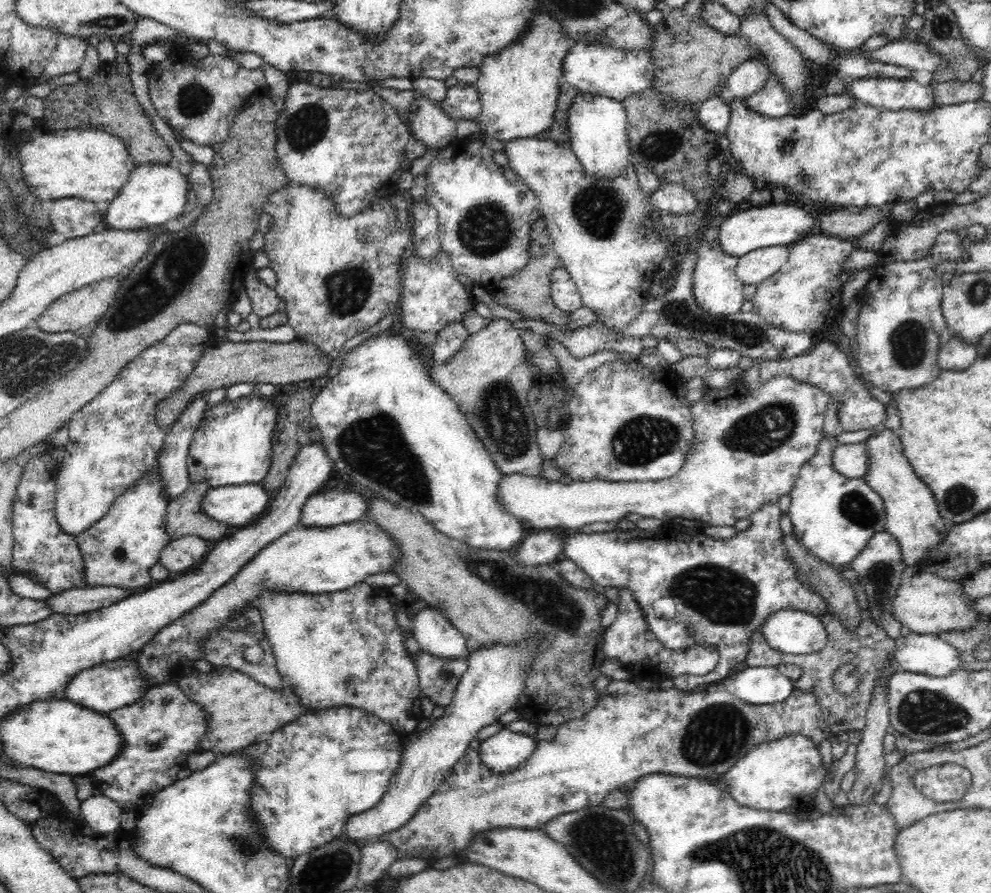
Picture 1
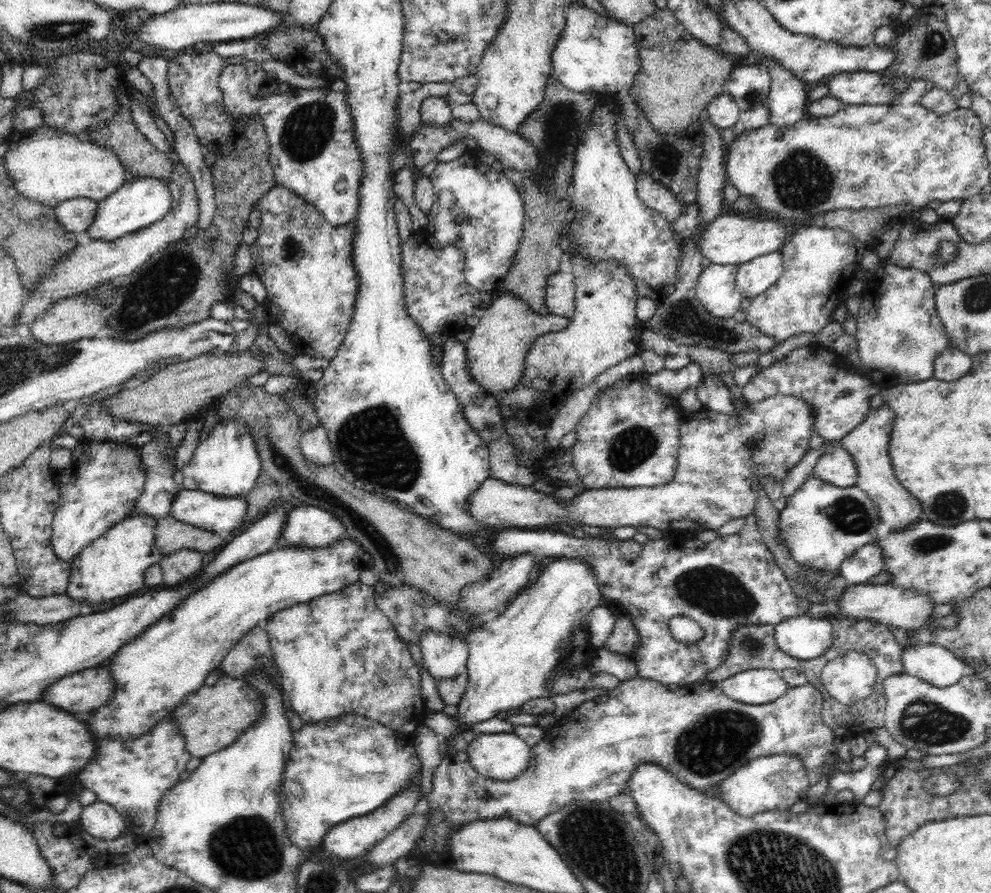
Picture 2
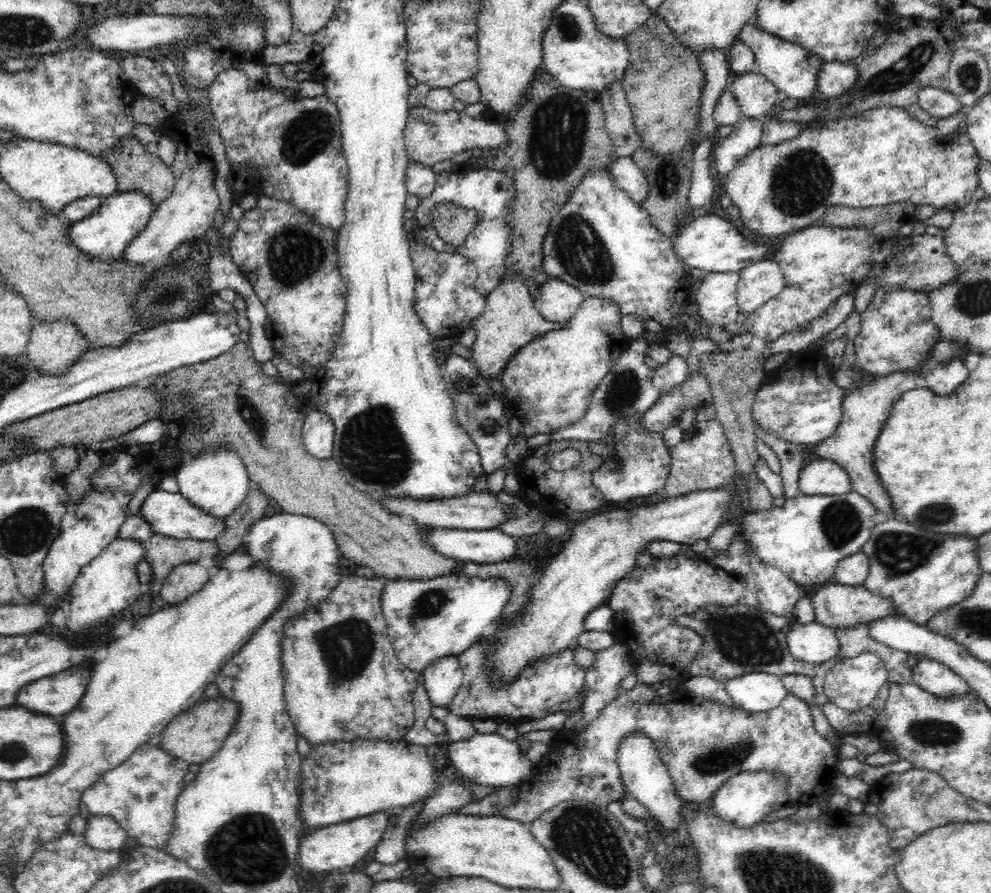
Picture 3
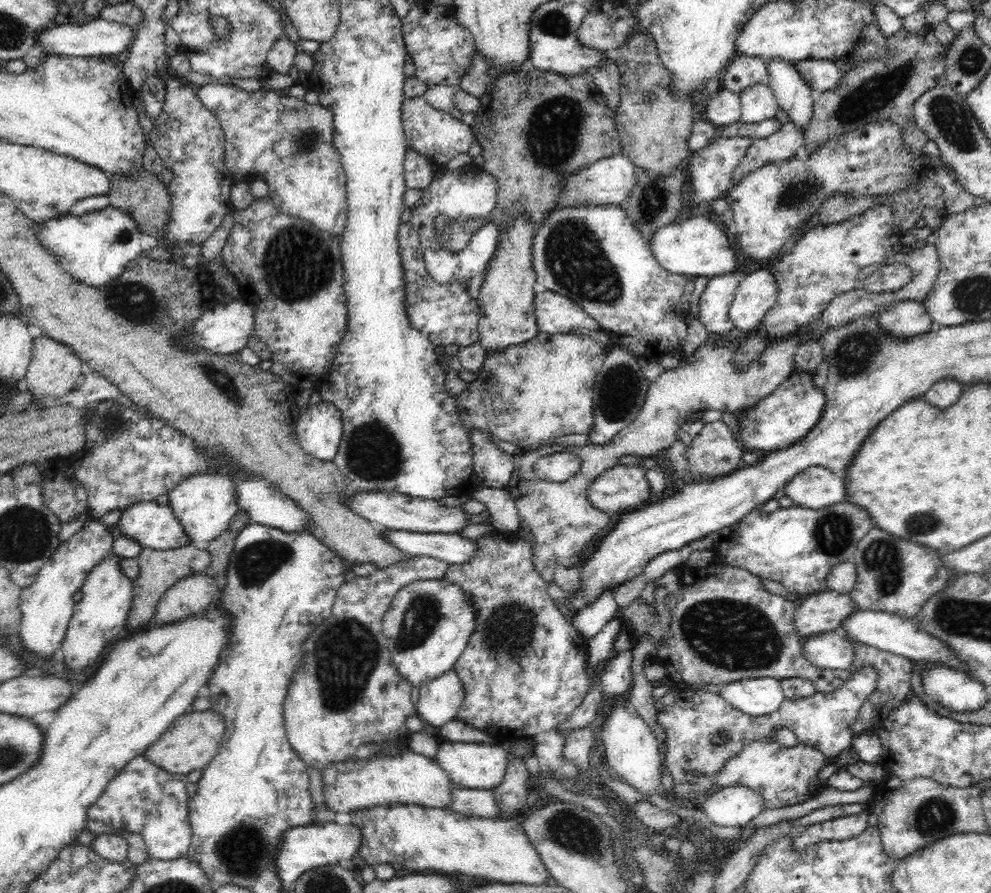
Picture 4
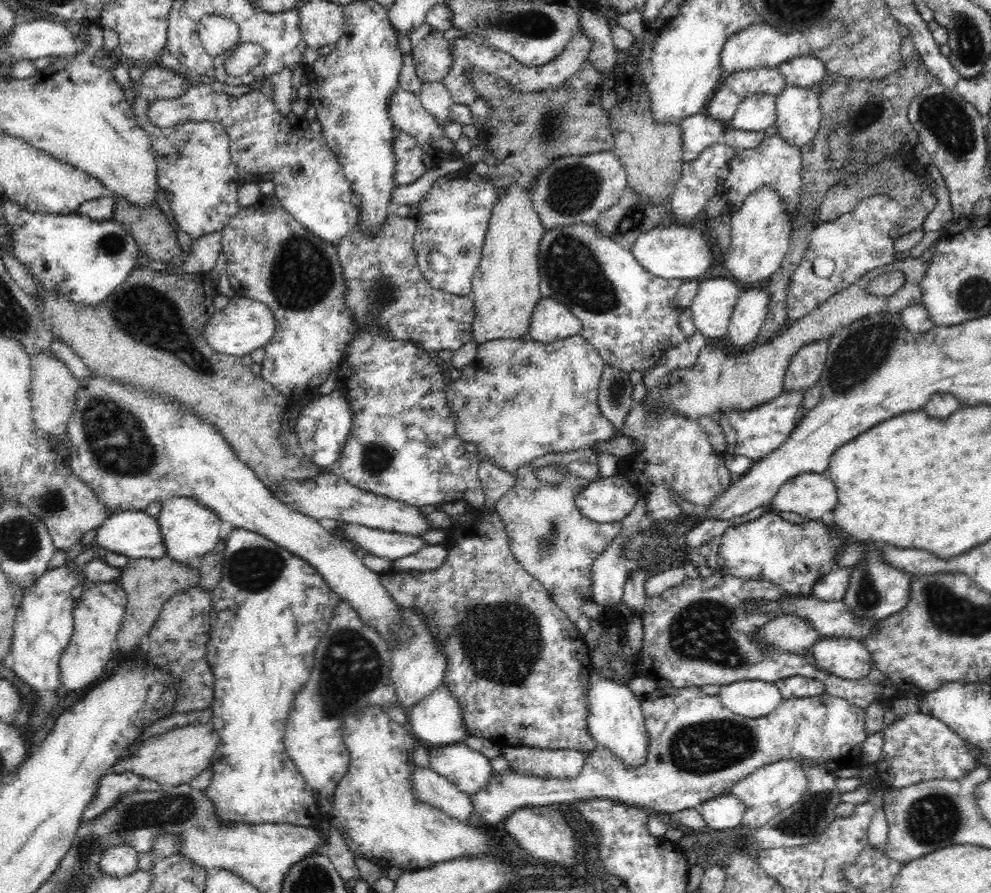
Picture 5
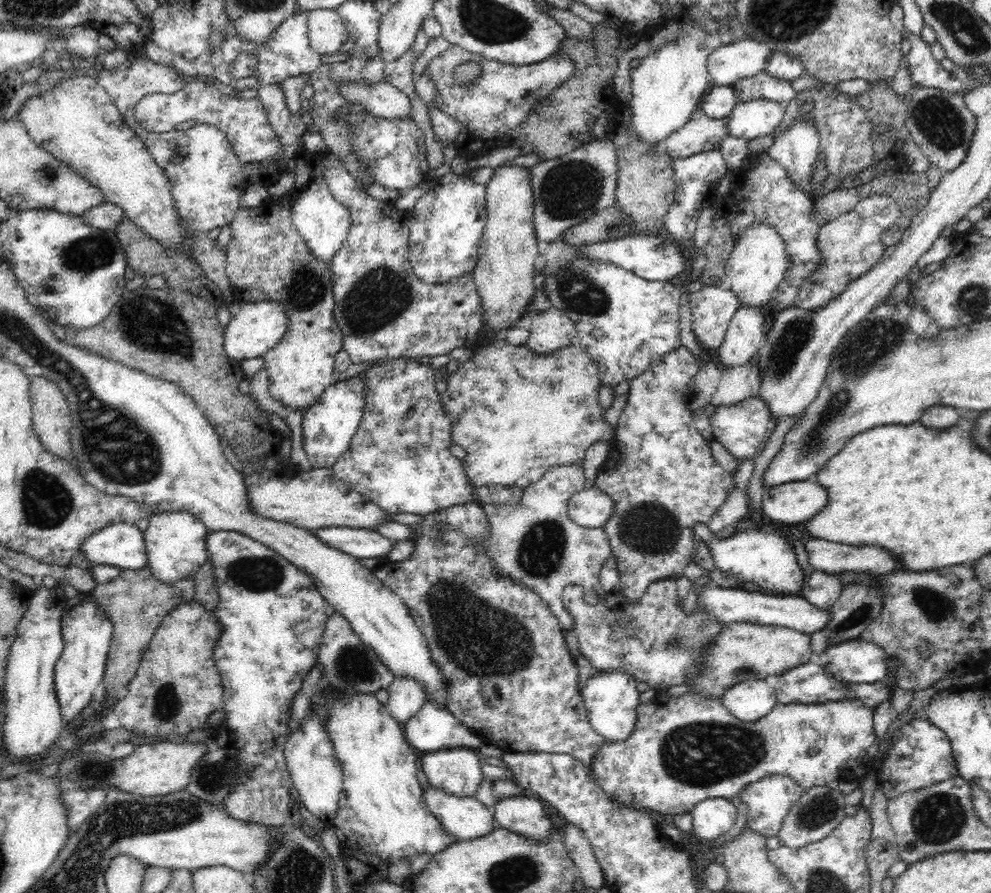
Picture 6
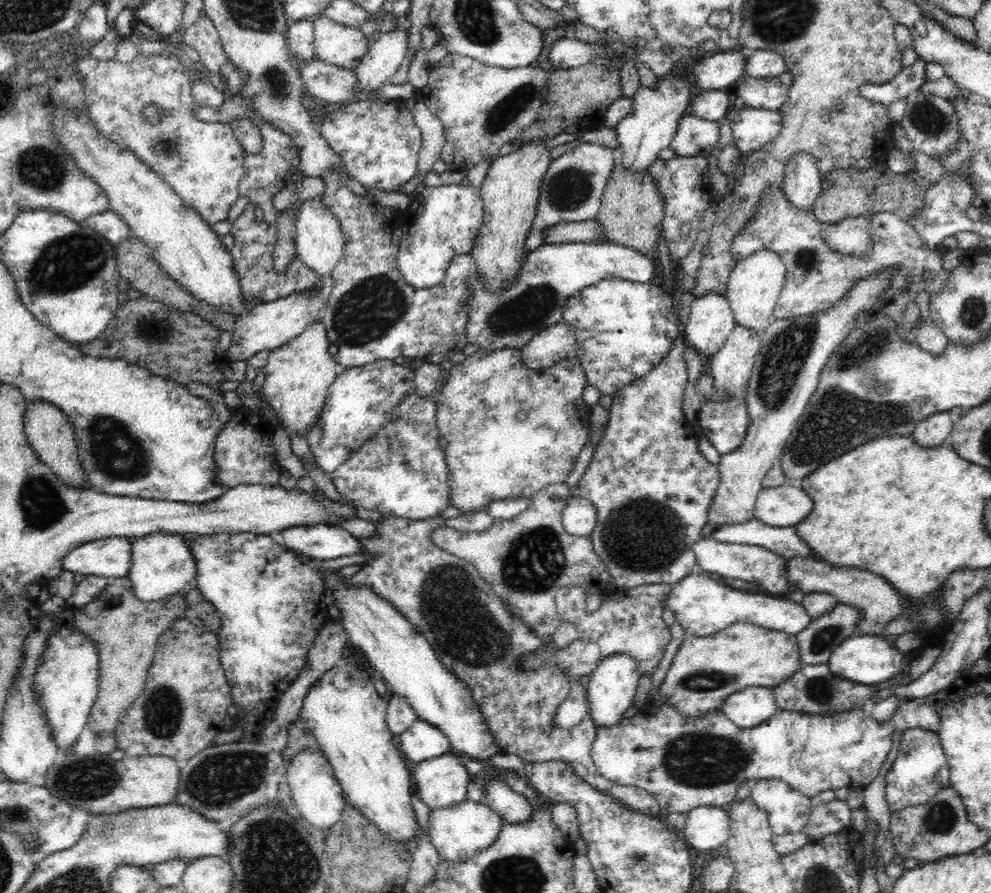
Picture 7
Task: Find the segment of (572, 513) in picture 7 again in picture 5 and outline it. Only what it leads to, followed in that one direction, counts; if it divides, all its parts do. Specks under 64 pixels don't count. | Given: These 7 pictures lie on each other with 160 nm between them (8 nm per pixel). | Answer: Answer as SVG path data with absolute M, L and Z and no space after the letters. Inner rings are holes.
M618 472L612 476L598 477L582 488L576 496L575 505L582 516L594 522L621 522L630 514L640 496L640 489Z

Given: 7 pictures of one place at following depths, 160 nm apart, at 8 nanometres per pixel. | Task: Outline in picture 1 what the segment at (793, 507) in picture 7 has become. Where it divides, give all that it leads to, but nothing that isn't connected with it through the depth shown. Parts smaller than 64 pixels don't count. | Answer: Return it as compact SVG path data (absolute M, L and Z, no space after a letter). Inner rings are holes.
M863 442L838 444L832 451L834 470L844 478L861 478L868 470L868 453Z

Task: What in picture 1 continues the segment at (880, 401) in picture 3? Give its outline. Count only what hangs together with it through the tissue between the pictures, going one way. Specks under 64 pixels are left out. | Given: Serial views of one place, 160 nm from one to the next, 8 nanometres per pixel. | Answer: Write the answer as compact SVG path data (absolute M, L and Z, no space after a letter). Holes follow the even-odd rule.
M886 427L876 429L879 432L863 442L868 453L868 470L863 479L884 501L887 514L885 531L889 532L900 545L902 564L905 567L912 566L943 541L948 526L954 523L940 516L932 491L914 474L911 464L905 457L898 432Z

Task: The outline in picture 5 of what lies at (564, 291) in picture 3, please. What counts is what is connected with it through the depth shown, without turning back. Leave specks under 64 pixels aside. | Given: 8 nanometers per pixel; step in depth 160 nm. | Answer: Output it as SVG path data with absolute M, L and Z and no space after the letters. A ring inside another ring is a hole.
M542 297L532 313L527 334L536 342L550 344L579 334L581 328L580 320L569 308L557 300Z

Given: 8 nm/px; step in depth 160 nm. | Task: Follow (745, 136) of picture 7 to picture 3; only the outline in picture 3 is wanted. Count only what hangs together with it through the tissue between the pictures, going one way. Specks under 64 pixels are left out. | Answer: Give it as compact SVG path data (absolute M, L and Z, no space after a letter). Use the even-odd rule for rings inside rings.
M756 70L732 76L728 88L734 93L745 118L764 117L780 97L776 86Z

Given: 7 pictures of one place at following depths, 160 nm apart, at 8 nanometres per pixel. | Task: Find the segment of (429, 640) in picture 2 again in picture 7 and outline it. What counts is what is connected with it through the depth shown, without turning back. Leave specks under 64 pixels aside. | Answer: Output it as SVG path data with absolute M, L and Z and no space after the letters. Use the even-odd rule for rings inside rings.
M419 718L399 734L397 740L401 755L409 764L451 752L448 737L439 728Z

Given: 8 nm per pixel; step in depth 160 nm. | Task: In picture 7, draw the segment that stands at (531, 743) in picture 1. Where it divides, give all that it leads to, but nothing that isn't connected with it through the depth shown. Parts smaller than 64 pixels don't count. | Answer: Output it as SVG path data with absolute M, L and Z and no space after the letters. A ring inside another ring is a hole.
M452 752L409 764L416 778L417 798L429 808L446 808L467 797L471 774Z

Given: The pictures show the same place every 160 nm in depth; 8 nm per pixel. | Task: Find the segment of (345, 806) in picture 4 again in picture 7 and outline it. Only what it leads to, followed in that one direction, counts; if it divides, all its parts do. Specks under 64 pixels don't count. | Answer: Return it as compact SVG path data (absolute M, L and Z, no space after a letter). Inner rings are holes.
M464 800L446 808L432 808L429 814L429 837L432 847L442 859L452 863L465 862L477 853L492 847L502 831L502 817L485 802Z

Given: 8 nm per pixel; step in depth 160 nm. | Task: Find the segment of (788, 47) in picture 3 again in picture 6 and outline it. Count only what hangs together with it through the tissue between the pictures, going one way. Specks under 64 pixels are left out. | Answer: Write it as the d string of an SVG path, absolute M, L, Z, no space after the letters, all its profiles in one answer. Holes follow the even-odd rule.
M798 118L794 126L777 131L768 155L785 168L794 186L810 193L814 163L819 158L819 134L813 124Z

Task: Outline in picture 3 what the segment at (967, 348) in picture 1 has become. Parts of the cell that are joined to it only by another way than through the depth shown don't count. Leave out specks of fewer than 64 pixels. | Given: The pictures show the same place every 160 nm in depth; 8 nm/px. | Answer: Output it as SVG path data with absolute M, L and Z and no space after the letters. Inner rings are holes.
M953 358L952 361L936 365L926 372L926 388L937 396L952 395L968 379L969 373L962 358Z

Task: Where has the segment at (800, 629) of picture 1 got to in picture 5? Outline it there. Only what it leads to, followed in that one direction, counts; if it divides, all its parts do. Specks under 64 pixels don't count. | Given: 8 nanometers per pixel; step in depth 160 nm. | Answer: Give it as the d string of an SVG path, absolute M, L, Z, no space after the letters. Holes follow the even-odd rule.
M820 637L811 652L817 664L844 680L866 678L874 666L866 645L854 638Z

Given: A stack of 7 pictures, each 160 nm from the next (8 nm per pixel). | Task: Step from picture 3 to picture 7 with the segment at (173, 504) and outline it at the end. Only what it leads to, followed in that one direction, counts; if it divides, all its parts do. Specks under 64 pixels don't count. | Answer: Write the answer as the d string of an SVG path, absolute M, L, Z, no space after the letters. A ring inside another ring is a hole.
M112 536L86 542L64 557L62 568L79 578L92 575L113 580L127 576L132 554L130 540L125 536Z

